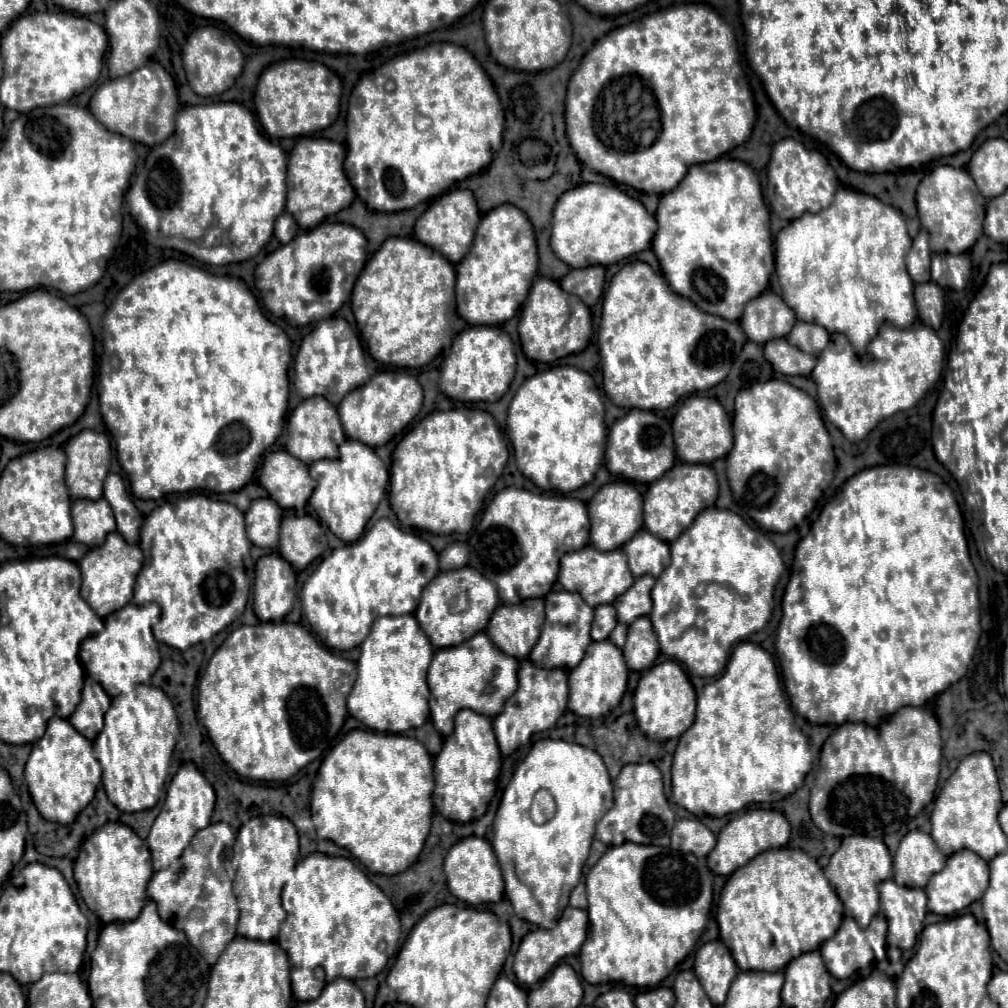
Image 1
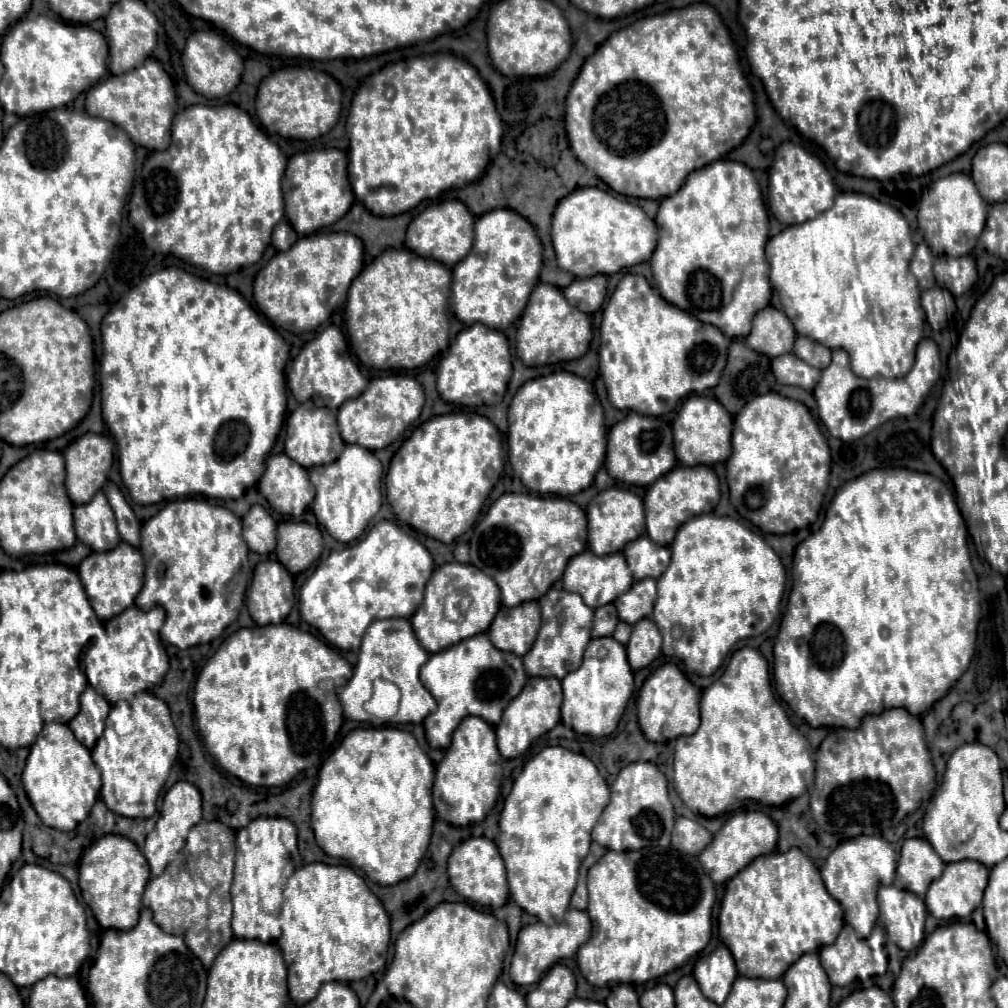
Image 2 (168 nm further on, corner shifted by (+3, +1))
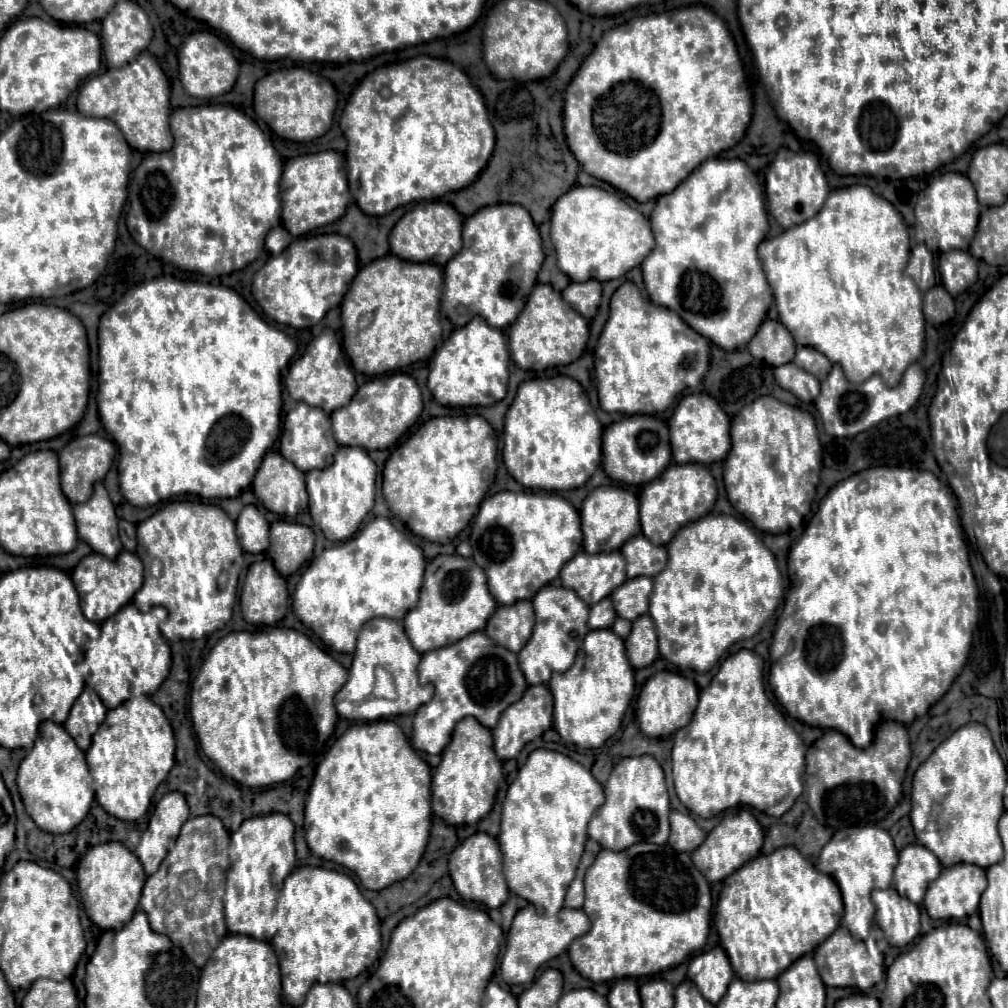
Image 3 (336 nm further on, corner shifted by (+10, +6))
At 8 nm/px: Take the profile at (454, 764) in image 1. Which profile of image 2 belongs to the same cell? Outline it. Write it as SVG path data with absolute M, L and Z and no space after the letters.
M468 715L462 719L452 735L450 747L444 751L444 759L436 765L436 777L432 787L432 801L436 816L450 825L464 827L482 821L494 807L500 791L502 757L496 747L494 727L480 717Z

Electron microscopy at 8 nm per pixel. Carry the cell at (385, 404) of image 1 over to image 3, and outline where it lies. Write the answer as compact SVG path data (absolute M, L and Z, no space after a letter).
M387 374L365 382L353 400L331 414L333 436L341 446L359 446L365 450L385 450L417 422L423 410L421 390L407 374Z

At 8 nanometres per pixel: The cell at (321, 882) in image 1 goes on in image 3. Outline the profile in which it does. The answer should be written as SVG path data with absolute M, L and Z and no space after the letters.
M311 866L297 868L279 892L275 914L279 932L271 946L281 966L283 998L291 1006L301 1006L313 984L351 980L379 958L379 918L347 874Z

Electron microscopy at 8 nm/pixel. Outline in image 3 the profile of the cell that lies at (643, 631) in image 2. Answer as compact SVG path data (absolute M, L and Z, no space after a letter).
M643 614L633 622L633 630L629 638L625 640L627 648L627 658L635 670L645 668L655 662L657 658L657 634L655 634L655 624L649 614Z

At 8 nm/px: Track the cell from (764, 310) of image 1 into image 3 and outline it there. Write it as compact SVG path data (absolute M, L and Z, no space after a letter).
M765 320L755 338L747 344L747 350L753 354L753 358L777 368L785 362L793 362L795 342L781 322Z

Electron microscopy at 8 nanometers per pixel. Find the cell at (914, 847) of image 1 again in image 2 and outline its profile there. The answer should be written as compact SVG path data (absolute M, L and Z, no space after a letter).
M912 837L902 843L894 883L924 897L932 879L938 879L942 871L944 861L936 855L932 845L922 837Z

